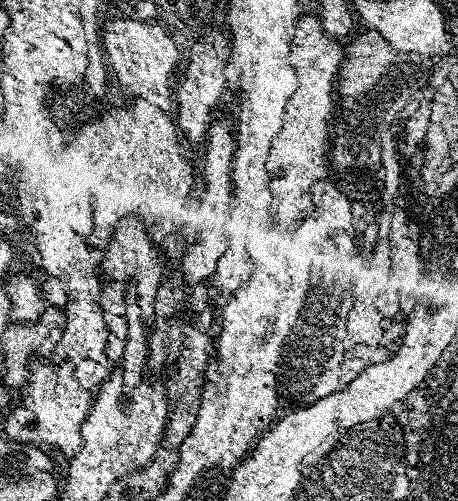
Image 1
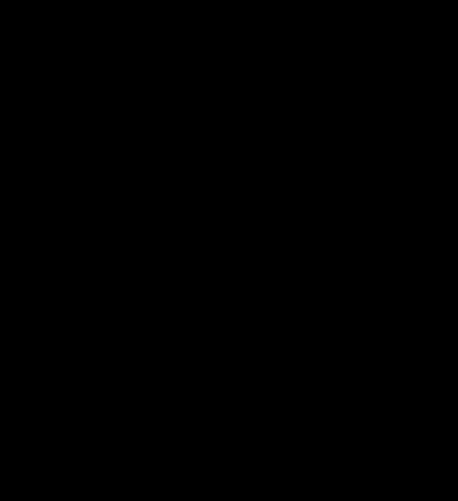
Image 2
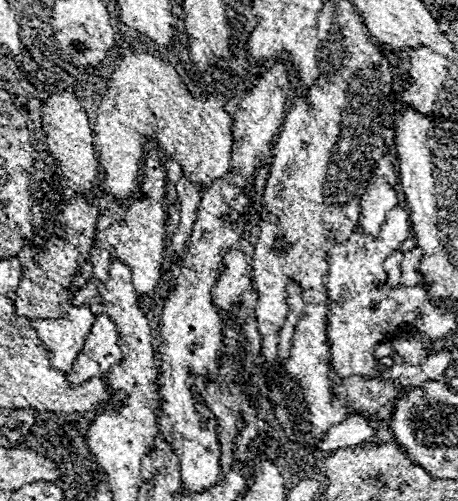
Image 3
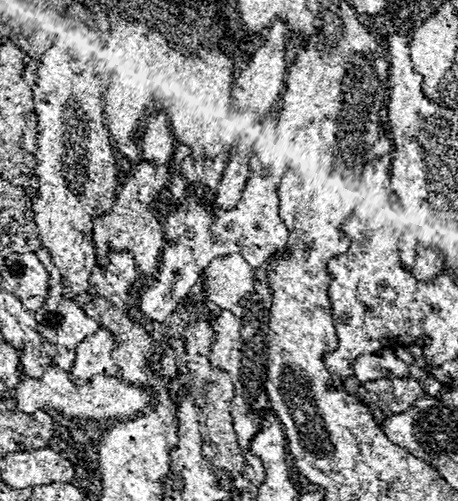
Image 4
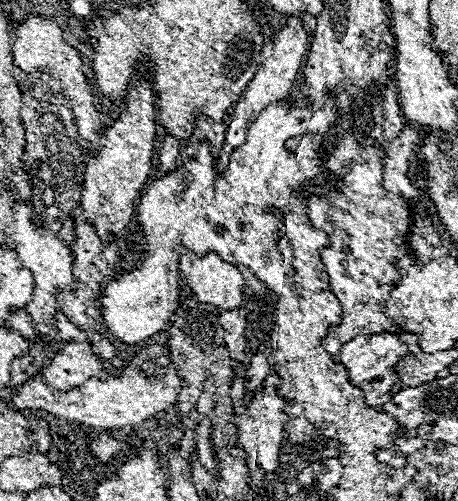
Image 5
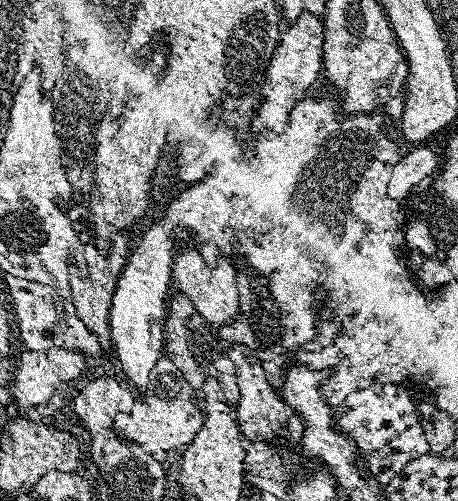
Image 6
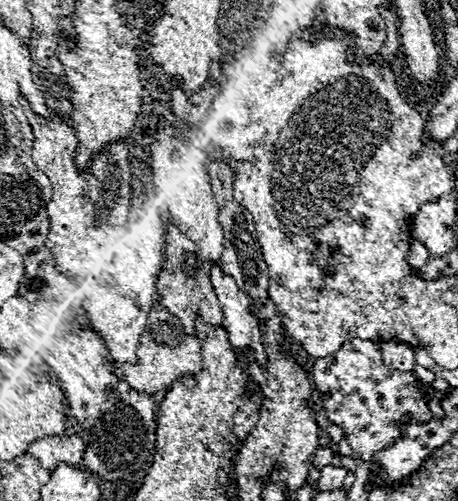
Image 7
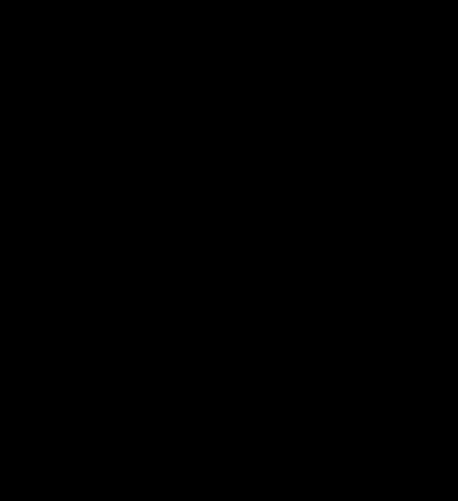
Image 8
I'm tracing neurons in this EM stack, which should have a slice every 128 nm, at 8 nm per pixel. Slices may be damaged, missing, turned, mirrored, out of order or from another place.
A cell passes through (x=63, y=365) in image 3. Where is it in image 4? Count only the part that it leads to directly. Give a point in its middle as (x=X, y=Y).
(x=61, y=322)

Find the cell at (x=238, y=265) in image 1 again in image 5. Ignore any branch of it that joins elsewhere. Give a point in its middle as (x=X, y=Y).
(x=215, y=281)

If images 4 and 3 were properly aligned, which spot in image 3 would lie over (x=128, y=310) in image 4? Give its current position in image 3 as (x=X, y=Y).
(x=120, y=306)

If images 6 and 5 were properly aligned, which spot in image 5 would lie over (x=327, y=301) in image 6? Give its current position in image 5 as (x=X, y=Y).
(x=307, y=248)

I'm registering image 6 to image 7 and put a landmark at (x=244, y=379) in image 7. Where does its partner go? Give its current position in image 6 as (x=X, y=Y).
(x=254, y=422)

